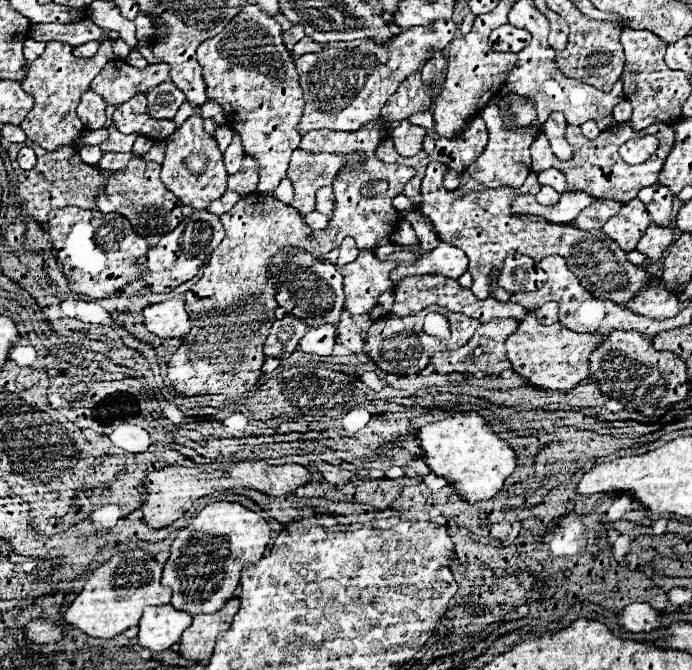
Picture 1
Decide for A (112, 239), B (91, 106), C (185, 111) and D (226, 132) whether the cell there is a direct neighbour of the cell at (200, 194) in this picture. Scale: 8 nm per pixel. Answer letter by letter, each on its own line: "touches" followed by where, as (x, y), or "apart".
A: apart
B: apart
C: touches (187, 119)
D: touches (217, 143)

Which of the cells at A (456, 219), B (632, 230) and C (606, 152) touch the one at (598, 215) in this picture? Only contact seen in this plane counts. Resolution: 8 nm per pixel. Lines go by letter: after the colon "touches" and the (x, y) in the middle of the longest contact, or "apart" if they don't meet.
A: touches (583, 229)
B: touches (611, 217)
C: touches (610, 199)

